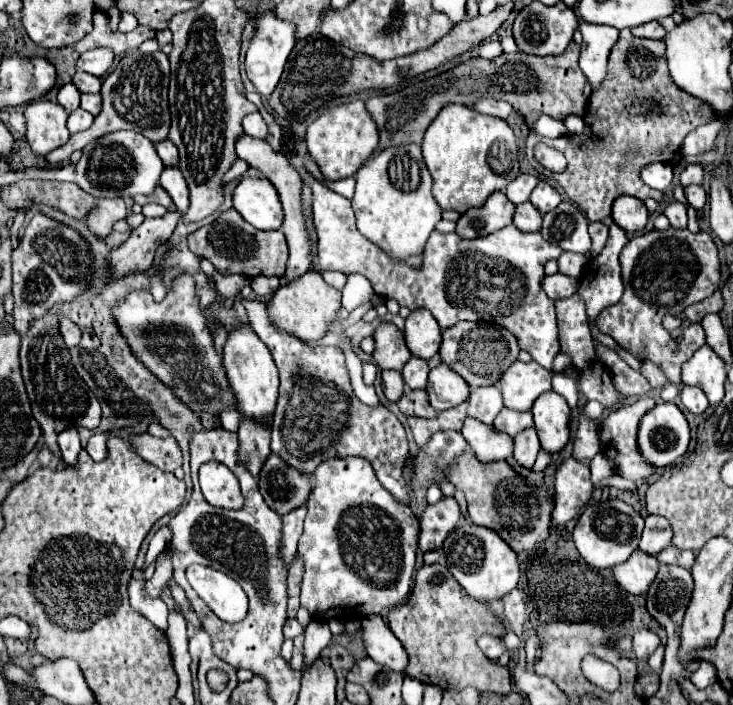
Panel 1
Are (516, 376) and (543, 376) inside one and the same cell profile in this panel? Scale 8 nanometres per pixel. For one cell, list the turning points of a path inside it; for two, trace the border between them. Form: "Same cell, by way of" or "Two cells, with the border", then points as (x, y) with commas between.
Same cell, by way of (529, 378)

